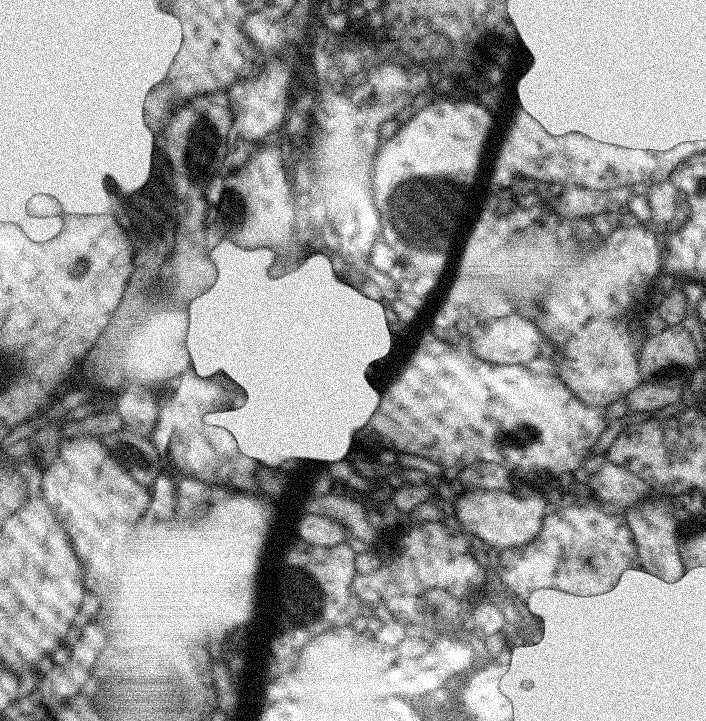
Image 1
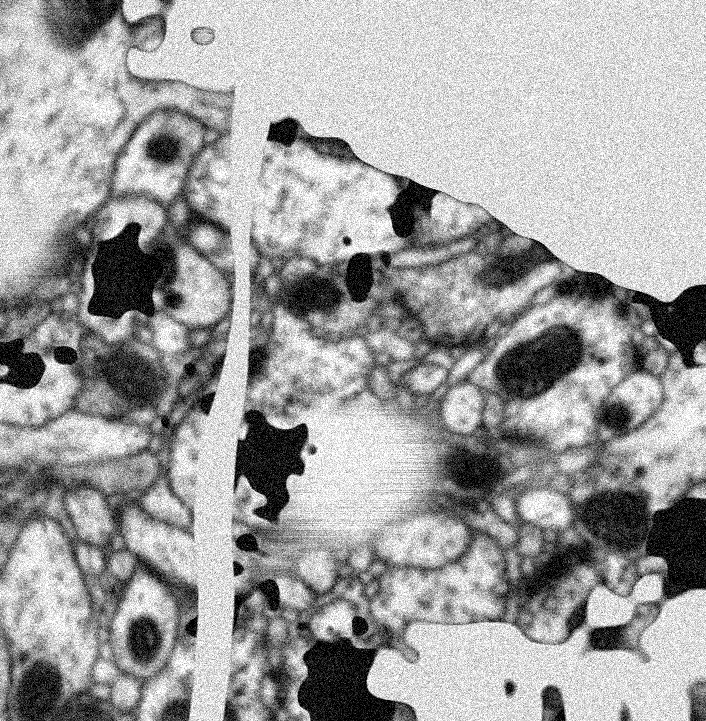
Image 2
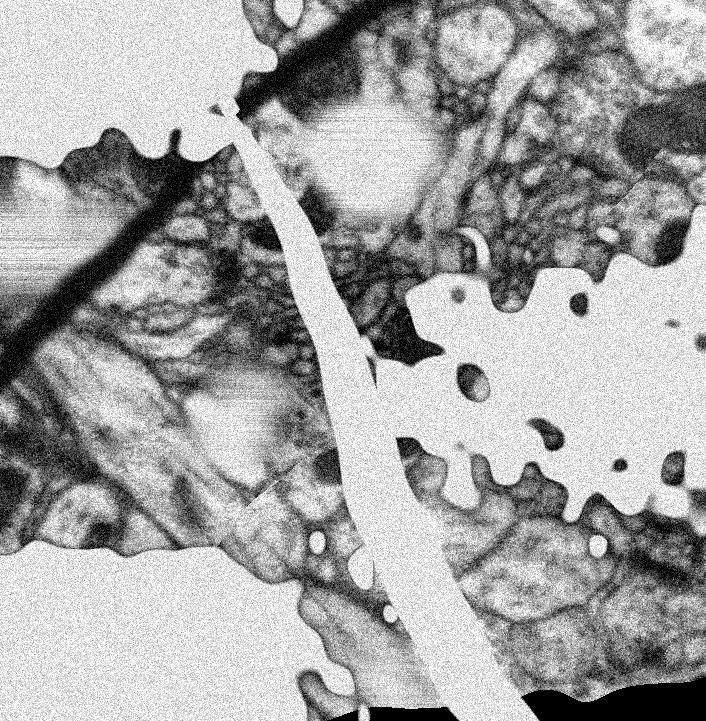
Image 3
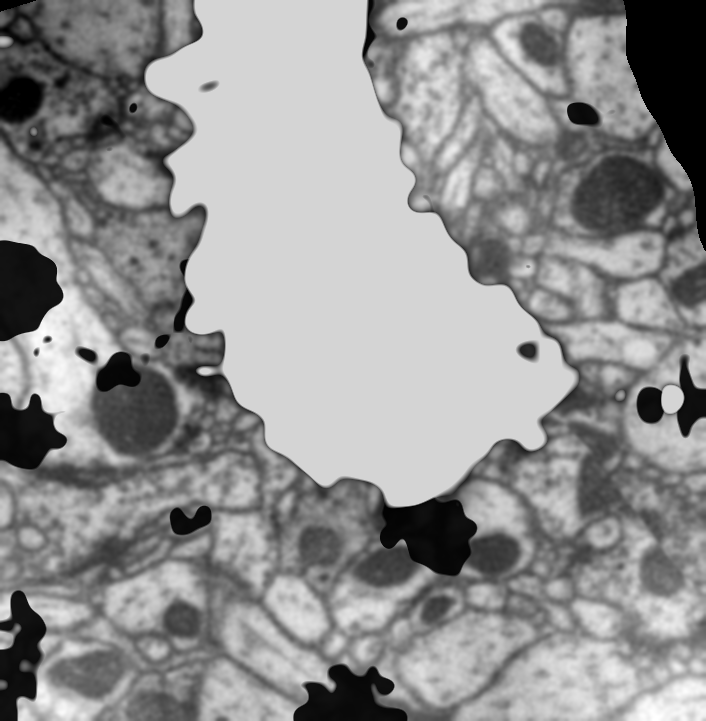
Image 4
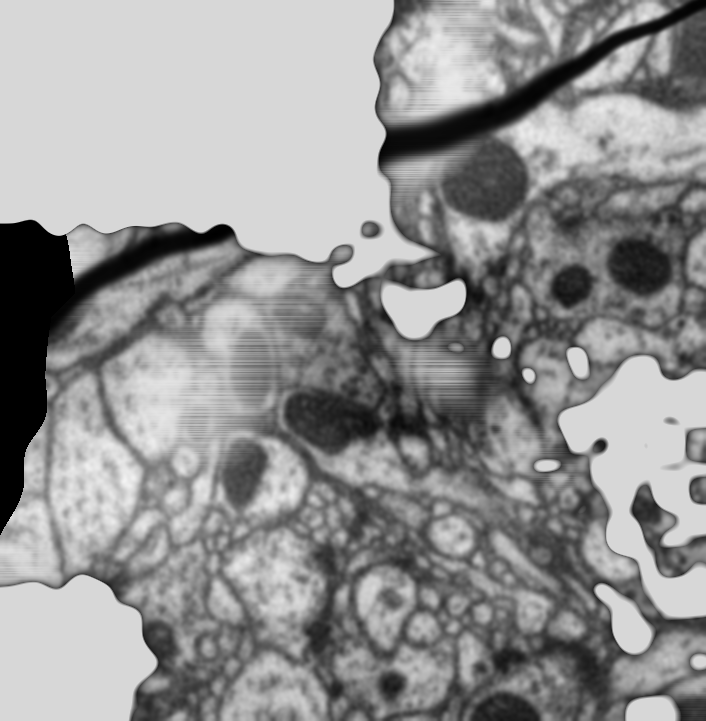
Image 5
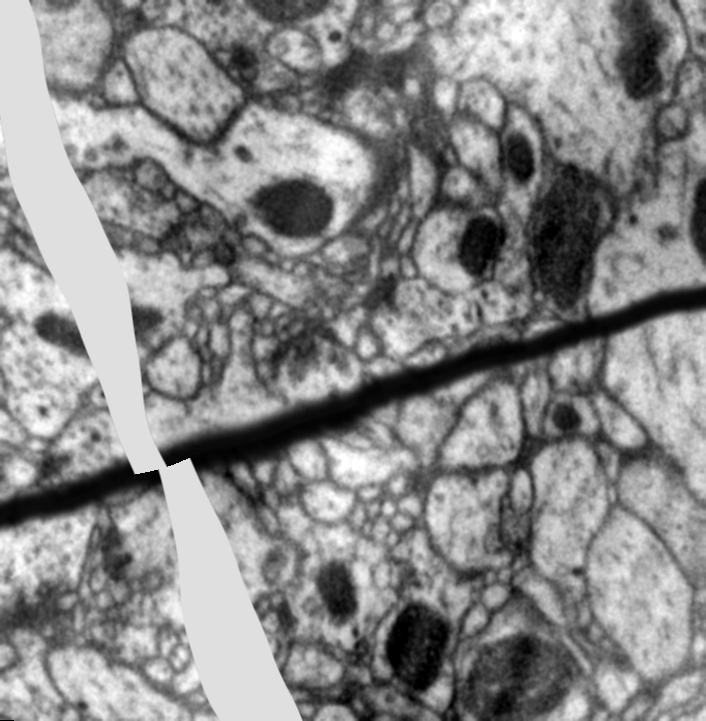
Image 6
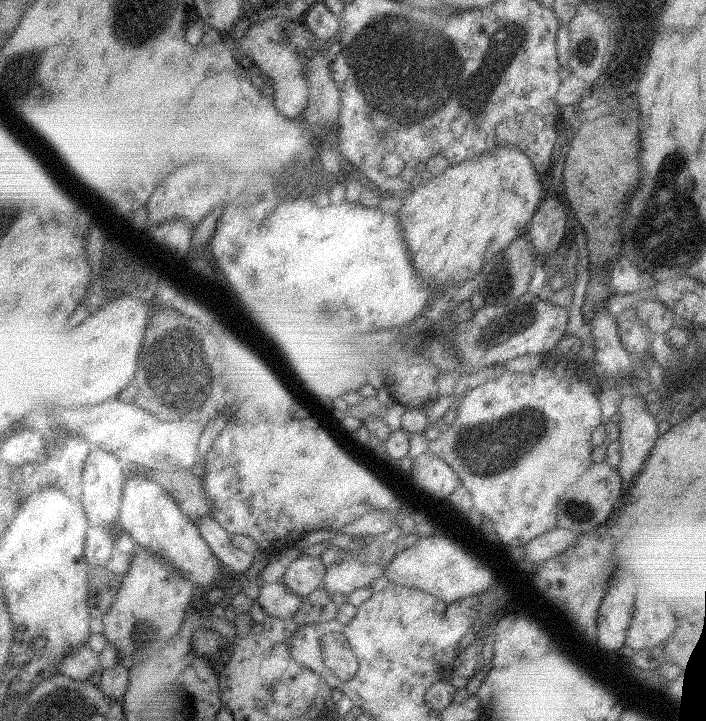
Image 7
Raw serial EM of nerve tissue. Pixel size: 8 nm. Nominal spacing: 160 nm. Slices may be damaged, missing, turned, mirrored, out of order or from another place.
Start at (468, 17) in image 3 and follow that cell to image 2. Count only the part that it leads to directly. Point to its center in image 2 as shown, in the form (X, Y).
(428, 540)

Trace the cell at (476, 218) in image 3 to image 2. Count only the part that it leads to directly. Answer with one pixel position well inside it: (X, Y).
(291, 592)

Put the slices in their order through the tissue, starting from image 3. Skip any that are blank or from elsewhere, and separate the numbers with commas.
3, 5, 4, 1, 6, 7, 2

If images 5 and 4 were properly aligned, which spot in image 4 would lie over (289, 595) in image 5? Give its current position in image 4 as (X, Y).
(569, 479)

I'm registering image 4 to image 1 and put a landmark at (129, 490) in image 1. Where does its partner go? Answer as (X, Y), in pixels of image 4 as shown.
(466, 619)

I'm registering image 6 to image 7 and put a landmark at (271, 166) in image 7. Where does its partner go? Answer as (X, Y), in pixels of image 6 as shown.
(407, 84)

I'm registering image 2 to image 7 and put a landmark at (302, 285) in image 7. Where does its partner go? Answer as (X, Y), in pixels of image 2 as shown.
(321, 221)

